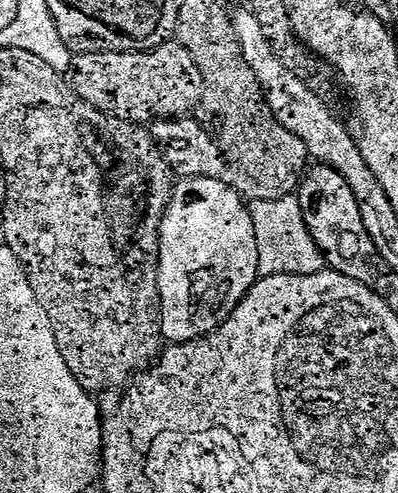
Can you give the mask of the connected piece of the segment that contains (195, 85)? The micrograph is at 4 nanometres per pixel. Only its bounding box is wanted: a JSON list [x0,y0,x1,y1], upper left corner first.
[66,41,204,125]

